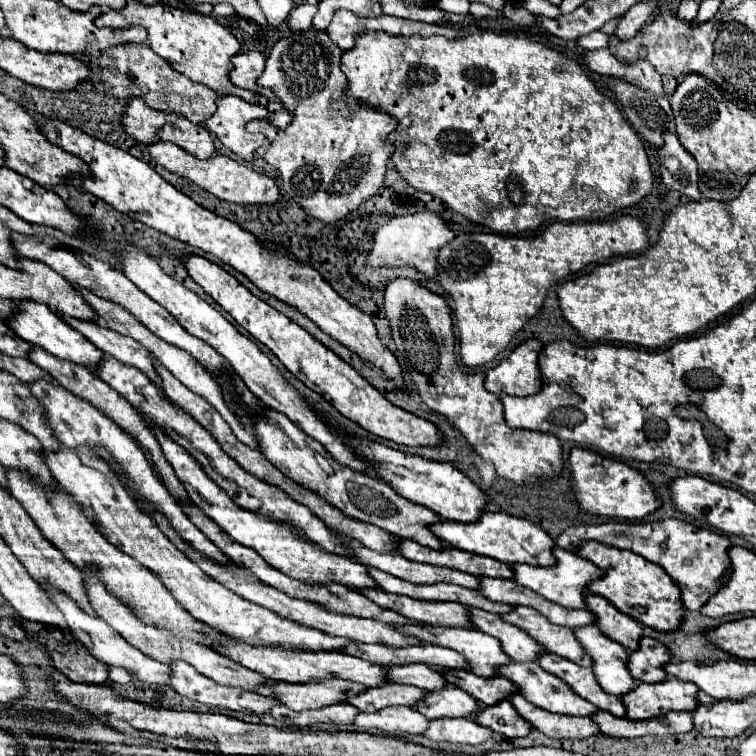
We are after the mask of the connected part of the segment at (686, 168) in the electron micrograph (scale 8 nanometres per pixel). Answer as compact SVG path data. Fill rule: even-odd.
M674 132L664 134L664 146L658 150L660 156L660 178L662 182L688 196L690 200L700 200L698 190L698 166L696 160L686 154Z

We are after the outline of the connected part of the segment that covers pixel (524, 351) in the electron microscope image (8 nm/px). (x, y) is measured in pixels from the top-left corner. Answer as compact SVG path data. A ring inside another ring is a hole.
M526 340L506 360L486 374L486 390L498 396L530 396L542 390L538 354L544 348L540 340Z

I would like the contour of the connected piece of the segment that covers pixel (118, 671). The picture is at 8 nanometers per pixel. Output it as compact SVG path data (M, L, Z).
M112 668L108 670L108 684L128 684L132 680L130 672L124 670L124 668Z

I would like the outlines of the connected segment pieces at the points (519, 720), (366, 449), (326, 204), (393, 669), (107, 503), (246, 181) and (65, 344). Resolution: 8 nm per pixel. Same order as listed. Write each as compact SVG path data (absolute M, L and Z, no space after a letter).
M502 700L496 706L482 706L476 720L480 726L486 726L506 738L522 738L532 730L508 700Z
M350 438L350 446L354 446L354 450L358 454L362 454L362 458L366 458L376 468L378 476L382 480L386 480L400 496L404 496L410 502L416 502L420 506L428 506L432 512L436 512L444 520L474 522L474 518L478 518L478 514L484 512L488 498L482 492L482 488L476 482L472 482L466 474L456 470L452 464L432 462L432 460L424 460L420 456L408 456L398 450L386 448L382 444L358 440L358 438Z
M310 28L280 38L266 54L266 68L258 84L270 88L284 102L286 110L292 112L292 122L284 132L262 120L246 124L246 130L260 132L270 140L270 146L258 150L258 156L280 172L282 192L322 224L336 224L378 192L384 182L386 162L394 152L386 136L398 126L392 116L354 100L350 100L348 118L332 110L332 102L346 92L340 58L342 50L326 32Z
M408 664L408 666L388 666L388 682L400 682L400 684L412 684L422 690L434 692L442 690L446 686L446 678L438 674L438 670L424 666L424 664Z
M60 448L54 452L44 452L46 464L52 470L52 476L56 482L66 490L84 510L86 518L98 528L100 534L106 536L106 540L118 550L124 550L124 554L130 554L142 566L148 570L154 570L166 590L178 598L178 604L200 622L208 624L220 634L226 634L230 638L236 638L240 642L246 642L250 646L266 646L266 648L284 648L284 650L336 650L342 652L342 646L346 646L346 638L334 638L328 634L322 634L320 630L312 630L306 626L300 626L292 620L280 618L272 610L252 604L244 600L242 596L234 594L226 586L218 584L210 576L206 576L190 558L186 558L184 552L180 552L152 522L150 516L142 514L142 510L136 506L136 500L122 488L110 466L98 458L90 448Z
M158 142L158 144L148 146L148 154L152 156L152 160L156 160L156 164L164 166L166 170L170 170L176 176L182 176L182 178L194 182L196 186L214 194L220 200L236 202L236 204L274 204L280 198L278 186L272 178L258 174L232 158L212 156L208 160L198 160L198 158L192 158L192 154L184 152L182 148L178 148L176 144L170 144L170 142Z
M18 302L18 308L20 310L8 320L8 326L22 340L44 348L48 354L52 354L52 356L56 356L60 360L68 360L68 362L80 364L80 366L88 368L92 374L98 372L98 366L104 360L102 350L98 350L92 342L86 342L86 338L82 338L82 334L78 334L74 328L70 328L60 316L56 316L44 304L38 304L38 302Z

